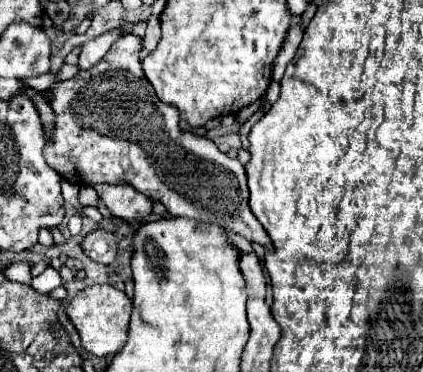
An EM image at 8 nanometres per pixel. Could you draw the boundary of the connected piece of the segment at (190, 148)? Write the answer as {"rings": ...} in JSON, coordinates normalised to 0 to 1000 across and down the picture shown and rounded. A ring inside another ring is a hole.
{"rings":[[[307,86],[288,91],[227,177],[184,194],[184,204],[170,215],[128,226],[123,290],[132,301],[132,349],[128,382],[113,382],[104,398],[109,435],[151,484],[184,500],[298,489],[355,538],[378,538],[407,581],[444,581],[520,602],[525,613],[544,613],[591,651],[643,667],[638,634],[591,570],[577,446],[567,441],[567,430],[548,430],[530,409],[520,409],[501,376],[482,366],[468,371],[449,355],[435,360],[426,349],[416,290],[402,290],[397,280],[369,269],[369,253],[359,247],[359,231],[350,226],[331,177],[331,134],[331,97]]]}

